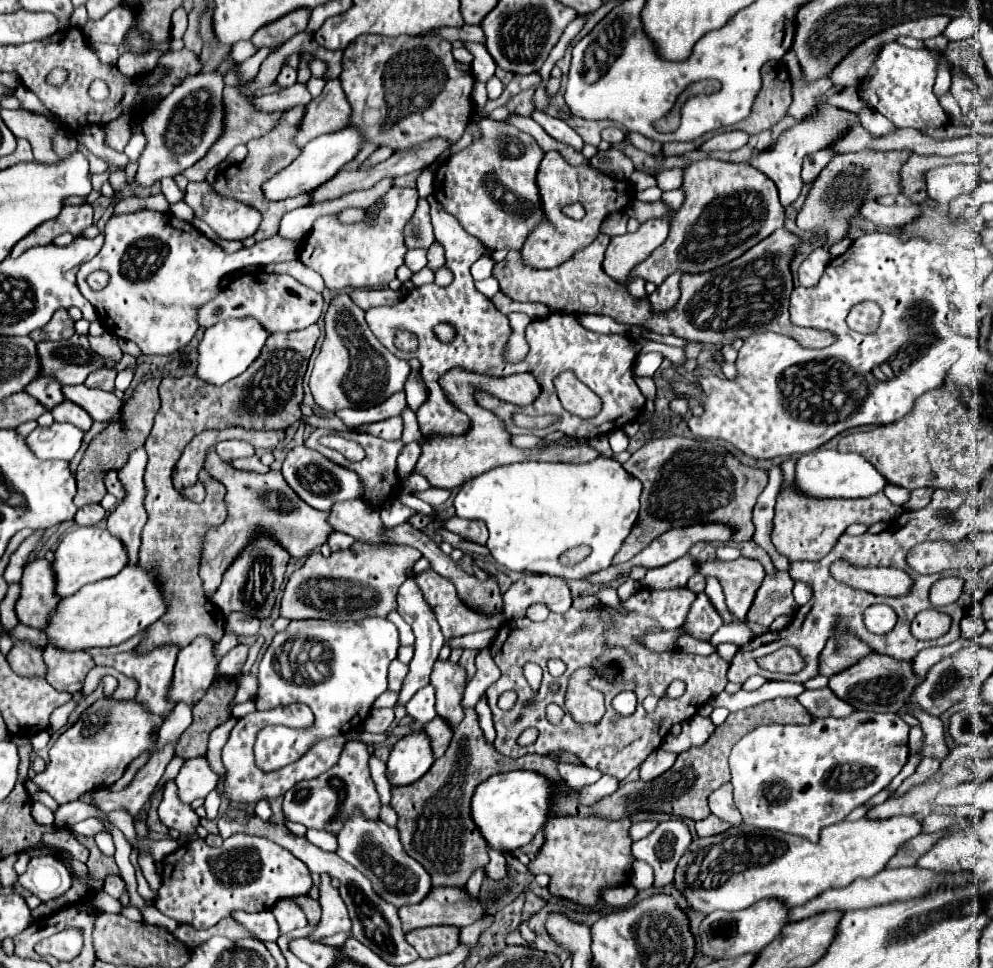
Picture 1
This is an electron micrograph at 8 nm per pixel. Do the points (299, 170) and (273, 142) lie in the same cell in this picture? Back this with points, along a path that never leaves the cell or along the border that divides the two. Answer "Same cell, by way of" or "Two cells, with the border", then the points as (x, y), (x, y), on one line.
Two cells, with the border (301, 148), (299, 157), (291, 165), (288, 165), (286, 169), (268, 179), (262, 188)

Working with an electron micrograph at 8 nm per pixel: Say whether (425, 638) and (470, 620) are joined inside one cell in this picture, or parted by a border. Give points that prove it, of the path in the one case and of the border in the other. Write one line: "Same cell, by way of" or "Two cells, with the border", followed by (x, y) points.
Two cells, with the border (415, 574), (415, 580), (422, 590), (427, 604), (430, 604), (432, 611), (435, 613), (441, 630), (445, 634), (445, 640)

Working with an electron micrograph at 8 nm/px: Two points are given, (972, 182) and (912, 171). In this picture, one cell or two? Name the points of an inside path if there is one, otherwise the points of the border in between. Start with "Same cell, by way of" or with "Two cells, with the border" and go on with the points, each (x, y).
Two cells, with the border (928, 196), (927, 185), (925, 184), (924, 178), (924, 175), (927, 172), (931, 172), (935, 168), (951, 164), (974, 164), (979, 166)

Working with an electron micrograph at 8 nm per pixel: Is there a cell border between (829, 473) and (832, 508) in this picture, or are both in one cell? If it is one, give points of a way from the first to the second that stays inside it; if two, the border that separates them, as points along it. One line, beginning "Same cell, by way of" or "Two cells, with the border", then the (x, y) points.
Two cells, with the border (794, 481), (795, 488), (798, 488), (799, 492), (805, 493), (807, 496), (819, 498), (857, 499), (872, 497), (876, 493), (884, 492)

